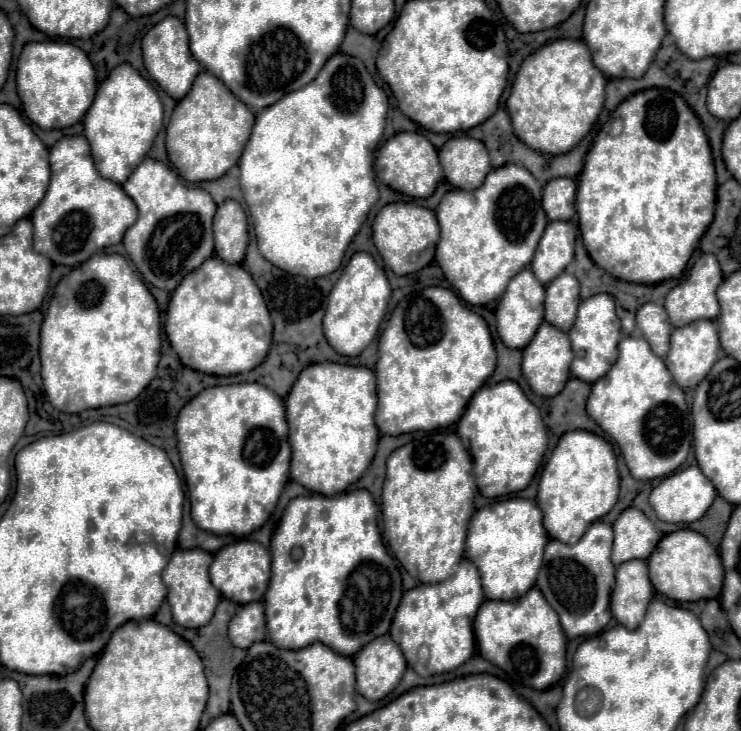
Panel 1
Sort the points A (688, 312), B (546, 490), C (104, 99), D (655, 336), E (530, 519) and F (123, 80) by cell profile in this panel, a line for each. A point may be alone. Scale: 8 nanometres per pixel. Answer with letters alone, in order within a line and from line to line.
A
B
C F
D
E

